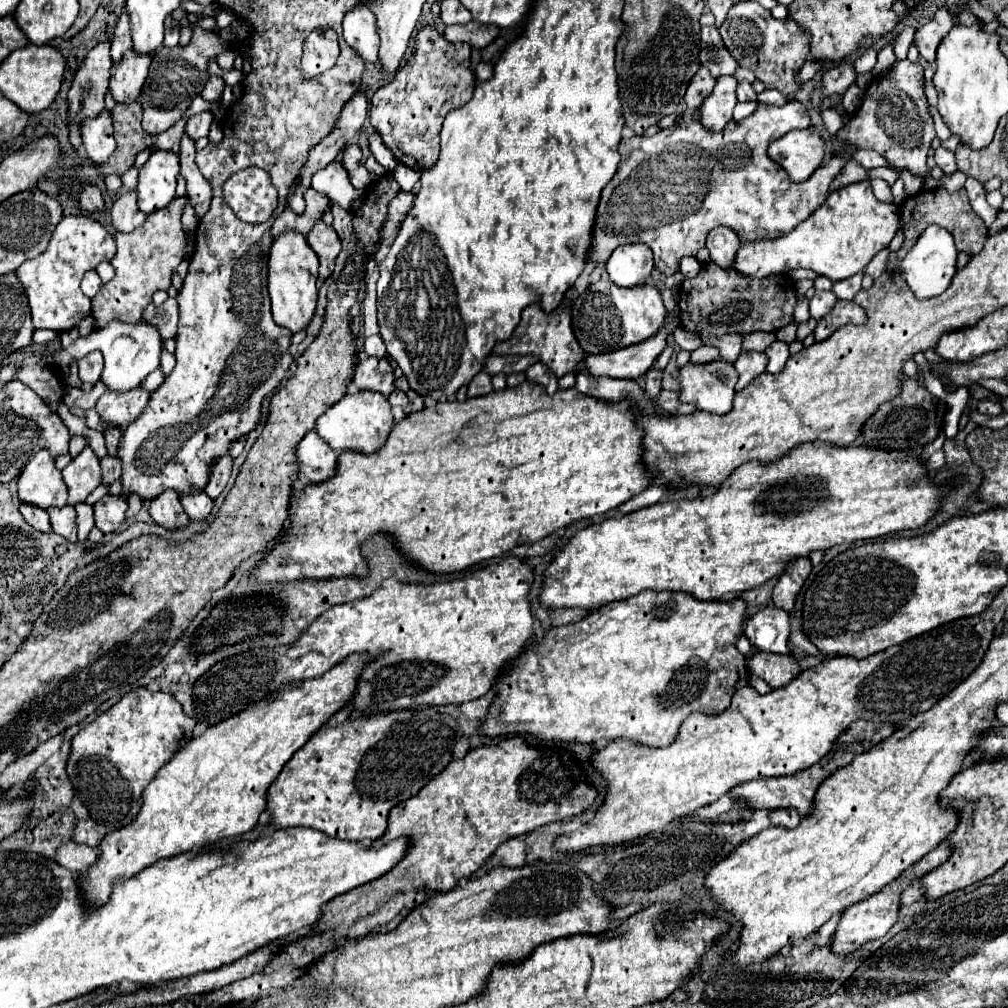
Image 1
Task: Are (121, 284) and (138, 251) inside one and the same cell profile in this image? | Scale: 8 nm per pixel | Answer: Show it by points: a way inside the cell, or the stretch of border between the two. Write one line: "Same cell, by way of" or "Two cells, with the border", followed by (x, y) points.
Same cell, by way of (130, 282)

